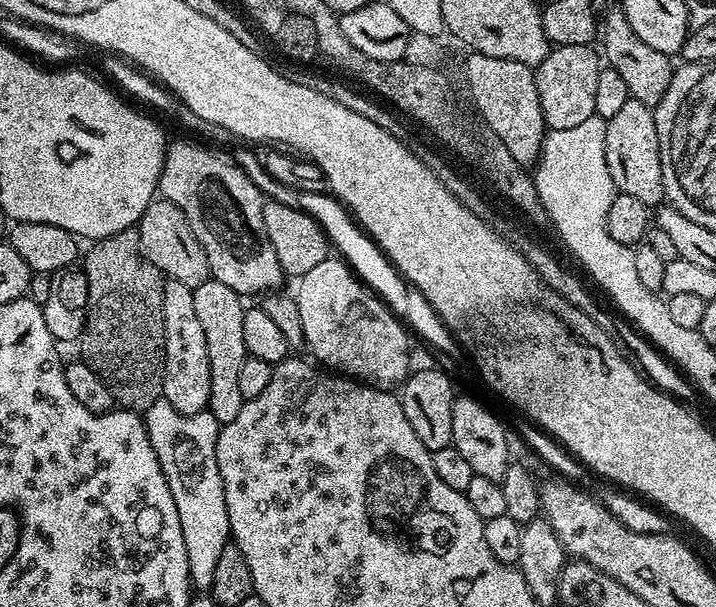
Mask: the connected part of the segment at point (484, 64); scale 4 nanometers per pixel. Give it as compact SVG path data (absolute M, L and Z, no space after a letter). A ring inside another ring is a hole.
M472 52L464 64L464 76L468 79L468 92L477 108L479 119L514 154L514 162L521 166L535 165L544 145L546 125L542 114L542 102L538 102L538 86L535 71L522 62L506 58L490 58L481 52Z

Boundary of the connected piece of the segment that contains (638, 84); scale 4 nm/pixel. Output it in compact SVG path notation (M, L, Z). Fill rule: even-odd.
M619 6L603 13L598 40L599 43L604 43L602 56L607 67L613 68L618 74L618 78L622 78L622 82L626 82L629 97L649 106L656 105L666 94L666 86L670 86L670 78L674 71L674 64L670 57L662 54L662 50L654 50L651 46L646 46L646 42L642 42L642 38L638 38L638 34L634 34L630 22L626 22L624 9Z

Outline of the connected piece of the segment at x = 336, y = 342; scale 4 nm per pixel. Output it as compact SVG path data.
M343 259L318 262L310 274L299 277L298 284L300 289L295 289L294 295L298 314L302 314L304 342L307 351L312 351L313 361L333 373L385 390L408 376L409 329L357 279Z

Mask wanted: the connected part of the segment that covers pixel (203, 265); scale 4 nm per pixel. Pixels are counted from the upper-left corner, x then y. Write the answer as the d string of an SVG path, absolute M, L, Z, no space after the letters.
M153 198L150 206L142 214L138 229L141 236L142 252L153 263L162 277L182 282L182 286L196 288L210 278L206 250L198 242L186 214L174 202L163 198Z

